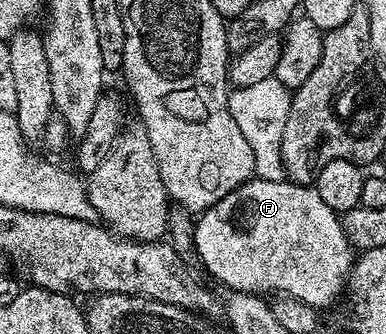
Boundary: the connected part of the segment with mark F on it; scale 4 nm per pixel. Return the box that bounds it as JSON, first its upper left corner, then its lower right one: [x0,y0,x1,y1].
[194,177,354,309]

